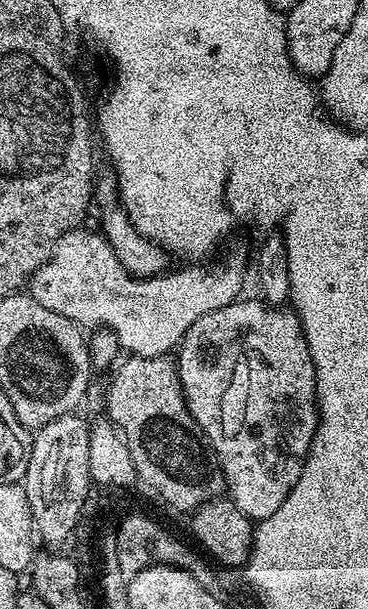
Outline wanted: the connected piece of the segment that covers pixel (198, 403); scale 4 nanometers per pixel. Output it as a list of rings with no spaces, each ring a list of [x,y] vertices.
[[[244,297],[222,309],[214,309],[214,313],[206,313],[206,317],[198,317],[198,321],[194,321],[194,325],[190,325],[190,329],[184,335],[183,343],[178,348],[180,384],[184,387],[184,399],[188,403],[190,413],[196,419],[197,425],[204,431],[204,435],[208,438],[208,444],[216,452],[218,461],[222,465],[227,494],[236,507],[242,509],[242,513],[246,513],[246,517],[253,521],[269,519],[278,509],[278,505],[282,505],[282,501],[286,501],[290,489],[300,480],[304,461],[312,447],[312,438],[316,436],[316,425],[320,421],[320,412],[316,410],[314,361],[310,357],[310,349],[304,339],[304,330],[300,327],[300,318],[291,309],[285,309],[280,305],[269,305],[259,298],[256,299]]]

